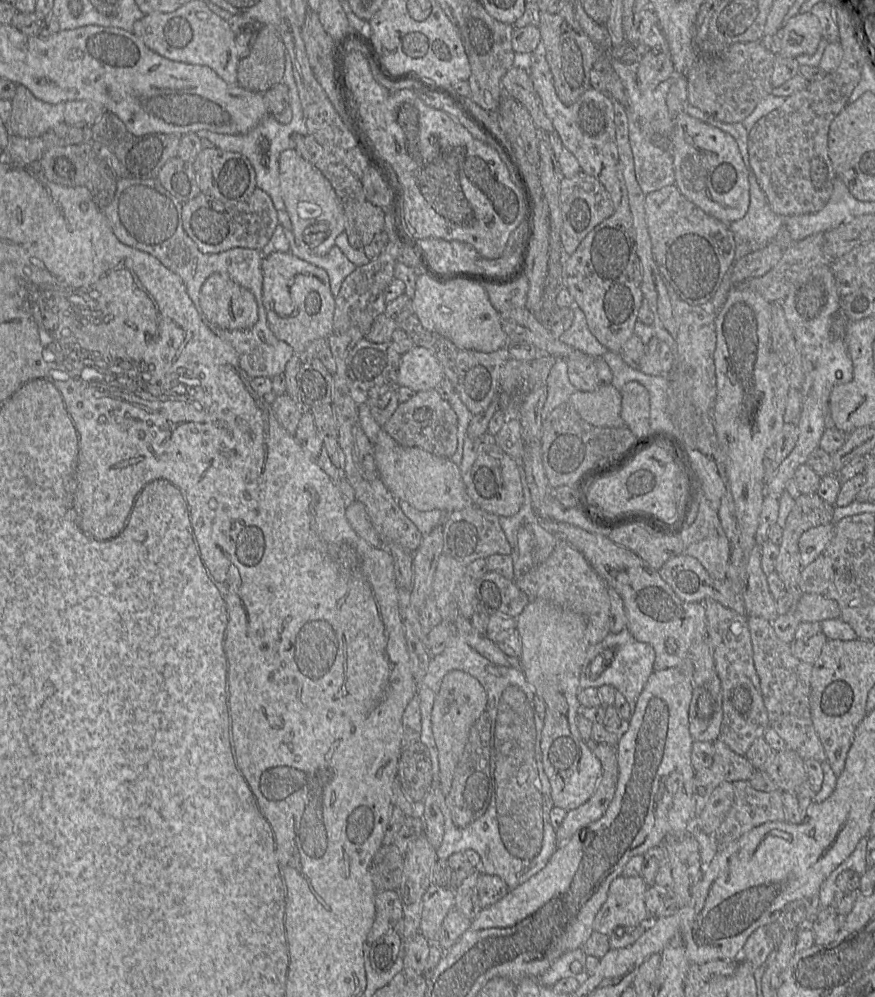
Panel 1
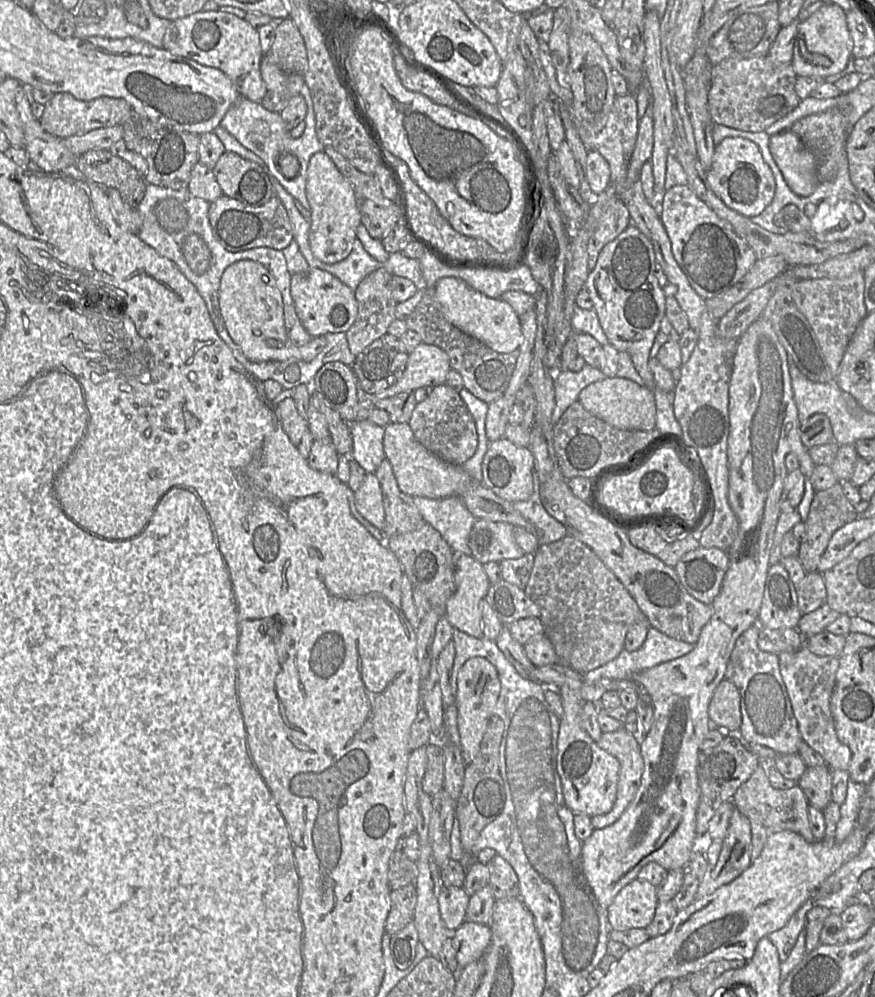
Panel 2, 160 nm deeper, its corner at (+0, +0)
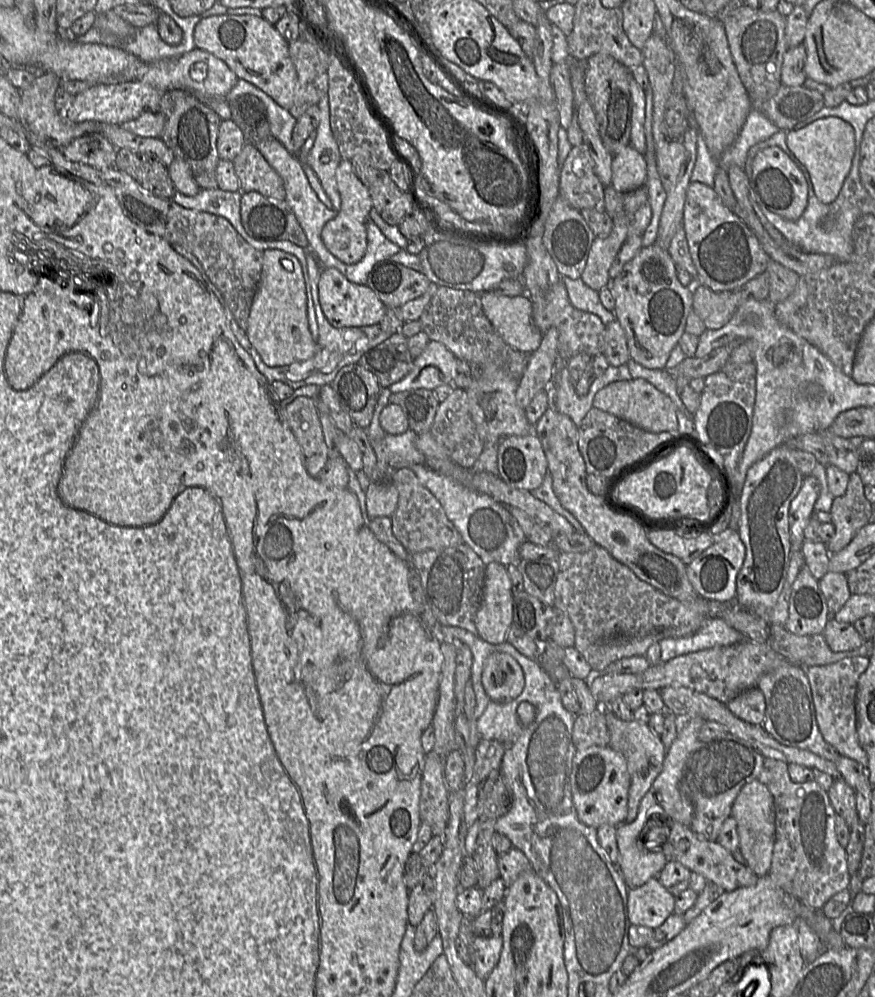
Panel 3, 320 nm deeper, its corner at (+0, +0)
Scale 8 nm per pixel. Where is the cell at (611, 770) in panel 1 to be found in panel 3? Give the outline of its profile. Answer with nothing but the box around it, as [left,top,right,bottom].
[605,711,666,823]

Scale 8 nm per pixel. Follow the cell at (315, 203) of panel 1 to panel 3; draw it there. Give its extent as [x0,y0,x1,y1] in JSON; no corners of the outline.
[321,160,372,264]

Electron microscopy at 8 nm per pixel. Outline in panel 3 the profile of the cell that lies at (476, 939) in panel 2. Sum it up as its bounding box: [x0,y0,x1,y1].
[471,936,503,981]

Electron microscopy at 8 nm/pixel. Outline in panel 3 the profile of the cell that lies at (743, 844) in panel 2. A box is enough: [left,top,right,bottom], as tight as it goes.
[732,779,775,877]

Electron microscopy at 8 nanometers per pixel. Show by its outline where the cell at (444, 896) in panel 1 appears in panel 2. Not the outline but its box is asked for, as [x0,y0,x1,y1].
[439,887,470,931]

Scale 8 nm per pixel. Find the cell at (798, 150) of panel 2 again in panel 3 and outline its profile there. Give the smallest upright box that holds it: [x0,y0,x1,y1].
[786,117,855,204]

